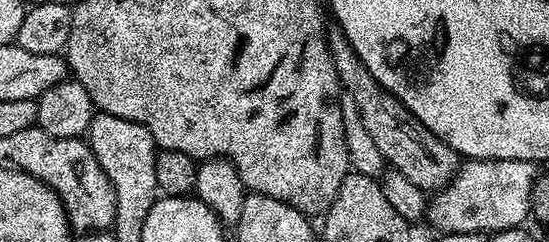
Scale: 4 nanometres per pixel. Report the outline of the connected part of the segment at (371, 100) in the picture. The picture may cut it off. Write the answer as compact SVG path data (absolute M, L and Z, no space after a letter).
M331 28L327 32L326 42L332 55L332 63L336 67L339 86L344 90L345 96L356 103L362 126L368 130L372 143L376 143L383 162L389 168L400 171L400 175L405 175L410 182L416 183L416 187L424 191L445 188L459 170L458 153L452 151L448 143L436 139L436 135L432 135L432 131L428 131L428 127L424 127L424 123L420 123L420 119L416 119L412 111L408 111L408 107L400 103L400 99L393 97L388 90L380 87L380 83L376 83L376 79L372 79L368 67L360 63L356 51L352 51L341 29Z

